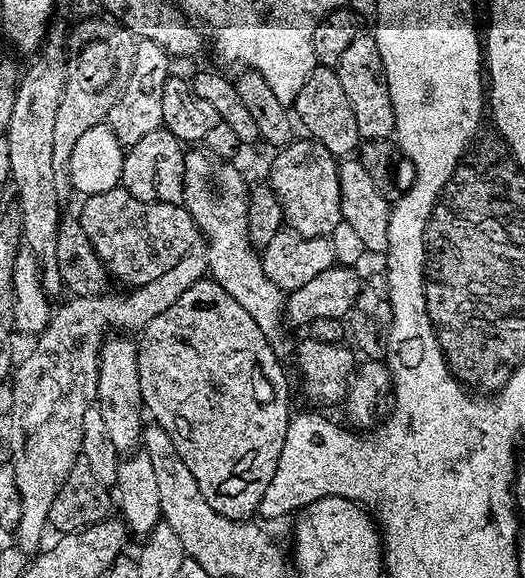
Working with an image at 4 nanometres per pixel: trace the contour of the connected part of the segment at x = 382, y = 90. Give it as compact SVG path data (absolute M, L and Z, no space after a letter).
M372 34L357 35L355 41L351 41L351 46L344 51L335 70L339 81L343 81L347 101L351 101L362 140L390 138L395 132L395 109L391 109L391 93L383 73L383 57L379 57L379 45L375 45Z

